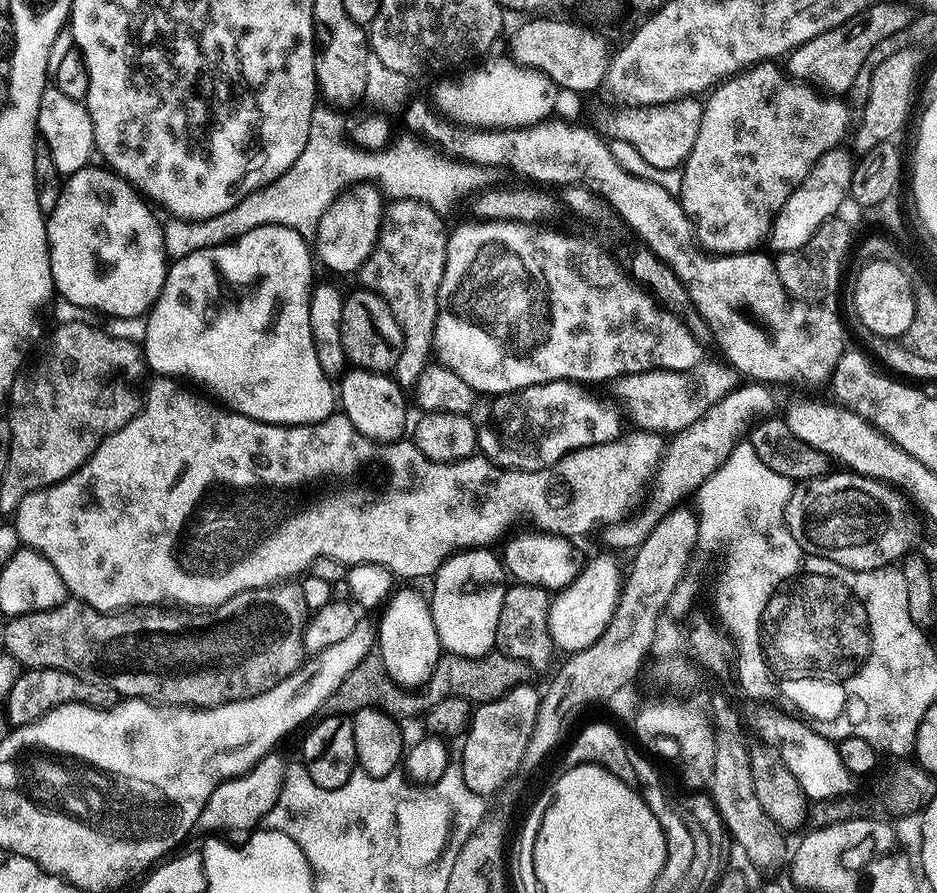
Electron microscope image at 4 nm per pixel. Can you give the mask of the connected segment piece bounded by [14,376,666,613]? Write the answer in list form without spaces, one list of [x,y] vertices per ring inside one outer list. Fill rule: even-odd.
[[[156,376],[148,384],[148,393],[142,396],[142,403],[139,405],[136,415],[130,418],[130,422],[126,422],[126,426],[122,426],[114,434],[110,434],[103,440],[99,446],[92,452],[92,456],[86,463],[74,474],[70,474],[62,482],[58,482],[49,488],[43,488],[37,492],[26,494],[26,498],[22,498],[22,502],[17,506],[14,513],[14,523],[18,530],[18,538],[21,545],[26,548],[33,548],[38,554],[42,554],[46,558],[46,562],[50,562],[50,566],[54,566],[54,570],[58,570],[58,578],[62,578],[62,582],[68,587],[69,597],[75,598],[81,604],[93,608],[98,612],[118,612],[121,610],[131,610],[134,608],[142,608],[145,606],[176,606],[172,604],[181,604],[181,609],[184,610],[211,610],[218,607],[222,602],[226,602],[234,594],[239,592],[250,592],[254,588],[271,588],[279,585],[281,582],[288,582],[291,576],[296,576],[299,572],[307,573],[312,567],[312,563],[318,558],[332,558],[337,559],[338,562],[351,566],[353,564],[377,564],[378,566],[386,566],[392,571],[393,577],[400,578],[405,576],[405,581],[416,582],[419,576],[431,578],[436,575],[436,571],[444,565],[445,560],[457,550],[466,548],[483,548],[491,545],[491,540],[511,522],[515,516],[525,516],[528,520],[533,520],[535,527],[542,532],[549,532],[555,536],[566,536],[569,538],[577,538],[576,536],[584,536],[587,532],[592,532],[596,527],[599,529],[601,526],[609,524],[618,524],[623,520],[629,519],[641,507],[642,501],[645,499],[646,493],[649,491],[650,485],[653,483],[654,477],[657,474],[657,469],[660,466],[661,460],[666,455],[666,440],[661,433],[646,432],[643,430],[632,430],[629,434],[628,440],[621,438],[618,440],[611,440],[606,444],[591,444],[587,448],[580,448],[576,452],[570,452],[568,455],[563,456],[557,464],[550,468],[543,468],[534,472],[519,472],[516,468],[499,468],[497,464],[493,464],[487,456],[477,454],[468,456],[464,460],[459,460],[454,464],[436,464],[430,458],[426,458],[421,454],[416,445],[412,443],[411,439],[401,438],[390,444],[382,444],[370,438],[366,438],[366,434],[362,434],[358,430],[354,430],[354,426],[350,422],[350,418],[343,414],[333,414],[327,416],[322,422],[317,424],[267,424],[266,422],[258,422],[254,418],[246,418],[242,414],[233,412],[219,403],[213,402],[207,395],[201,394],[199,391],[193,390],[191,387],[185,386],[179,379],[170,376]]]

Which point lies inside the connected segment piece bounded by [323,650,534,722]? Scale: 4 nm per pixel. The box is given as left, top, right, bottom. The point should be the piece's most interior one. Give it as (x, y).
(477, 679)

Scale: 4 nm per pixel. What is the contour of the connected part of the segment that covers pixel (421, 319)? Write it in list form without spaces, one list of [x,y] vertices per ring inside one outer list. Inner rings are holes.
[[[392,200],[384,213],[384,225],[380,228],[380,237],[376,251],[372,253],[358,273],[363,287],[370,292],[377,292],[388,303],[398,326],[402,326],[404,345],[394,369],[394,379],[404,390],[411,389],[426,366],[433,359],[436,342],[436,315],[440,309],[440,283],[446,266],[448,232],[442,221],[441,213],[417,200]]]

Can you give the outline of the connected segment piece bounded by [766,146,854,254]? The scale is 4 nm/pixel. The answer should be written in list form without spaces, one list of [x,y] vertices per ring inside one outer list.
[[[844,146],[831,148],[812,167],[810,174],[806,174],[806,178],[802,178],[802,182],[796,187],[794,194],[790,194],[790,198],[786,198],[782,210],[778,210],[778,214],[772,219],[772,229],[768,231],[766,244],[773,248],[773,250],[771,249],[773,253],[798,250],[798,246],[806,246],[806,242],[810,242],[810,238],[816,233],[818,226],[822,226],[839,213],[836,211],[843,206],[844,200],[846,204],[850,196],[853,167],[853,153]]]

